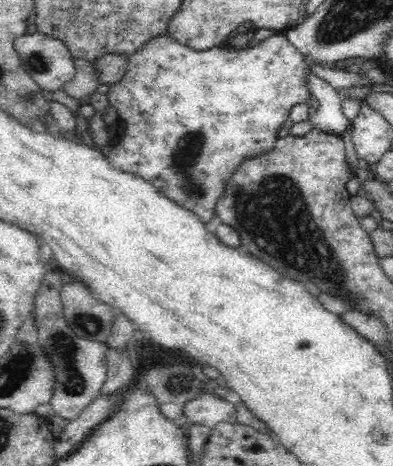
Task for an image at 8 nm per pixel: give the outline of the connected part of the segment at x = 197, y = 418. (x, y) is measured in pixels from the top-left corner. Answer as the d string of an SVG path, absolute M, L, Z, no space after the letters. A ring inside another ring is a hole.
M207 390L194 400L187 402L182 408L187 424L199 424L213 429L218 423L236 423L235 404L220 399L212 391Z

